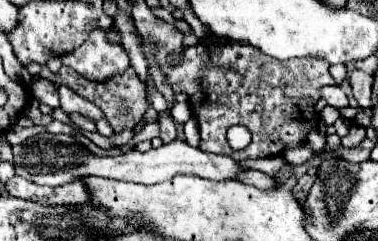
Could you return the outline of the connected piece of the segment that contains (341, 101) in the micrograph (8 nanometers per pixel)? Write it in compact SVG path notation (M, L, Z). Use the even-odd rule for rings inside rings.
M326 85L326 87L322 87L320 97L326 99L326 103L332 105L332 107L336 107L336 109L348 105L348 97L346 97L346 93L338 85Z

